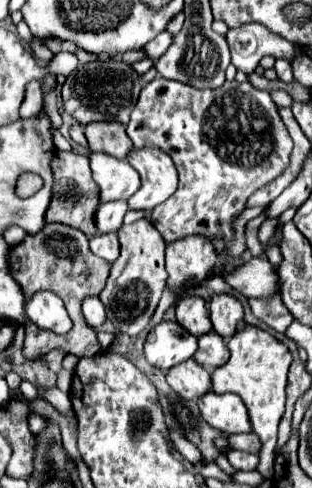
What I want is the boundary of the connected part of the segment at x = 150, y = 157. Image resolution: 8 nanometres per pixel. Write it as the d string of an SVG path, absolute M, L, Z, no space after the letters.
M133 150L127 162L141 174L141 188L129 198L129 208L151 210L177 190L177 170L165 152Z

